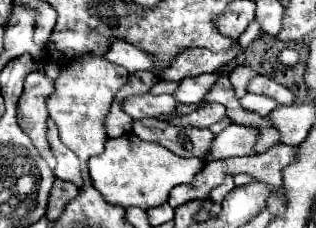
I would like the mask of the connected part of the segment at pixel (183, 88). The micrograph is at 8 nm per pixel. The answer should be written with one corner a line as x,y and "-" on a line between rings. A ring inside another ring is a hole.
200,74
200,76
184,78
172,96
180,104
198,104
198,102
202,102
204,94
212,88
212,84
218,78
220,78
220,74

